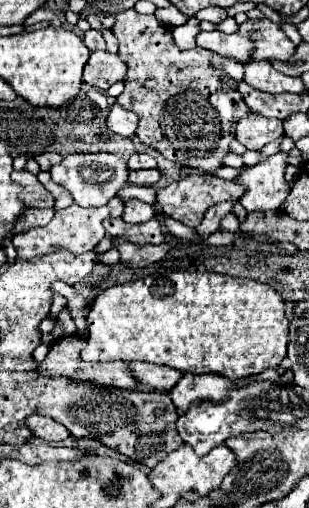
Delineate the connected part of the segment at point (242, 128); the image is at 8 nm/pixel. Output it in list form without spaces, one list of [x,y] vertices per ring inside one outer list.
[[[249,112],[237,124],[235,134],[237,134],[237,140],[247,150],[261,150],[271,140],[277,140],[283,136],[283,124],[277,118],[265,118],[257,112]]]

